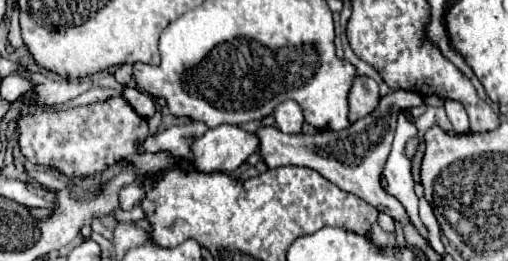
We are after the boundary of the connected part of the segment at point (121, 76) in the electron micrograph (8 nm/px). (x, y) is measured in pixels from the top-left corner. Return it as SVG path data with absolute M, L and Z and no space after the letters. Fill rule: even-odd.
M130 64L118 66L116 72L114 72L114 76L116 76L116 80L118 80L122 86L128 86L130 80L132 80L132 66L130 66Z

